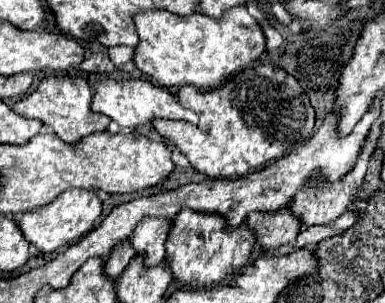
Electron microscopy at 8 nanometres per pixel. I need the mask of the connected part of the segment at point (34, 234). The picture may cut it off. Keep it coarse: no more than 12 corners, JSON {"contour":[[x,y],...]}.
{"contour":[[64,191],[26,213],[24,237],[52,253],[94,227],[102,201]]}

